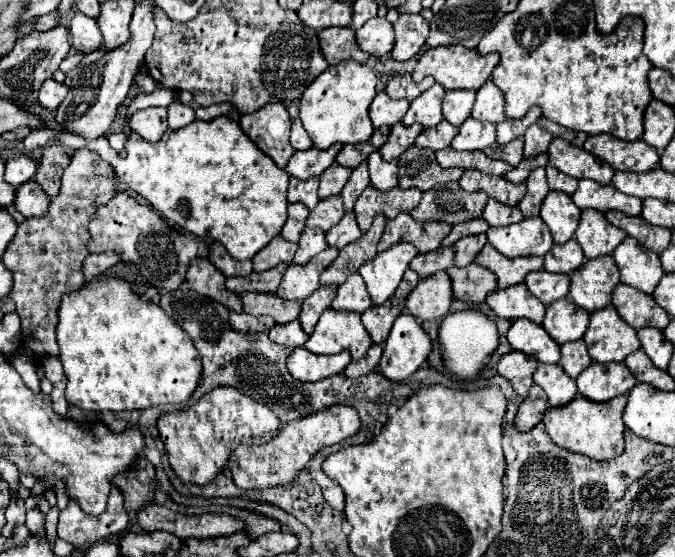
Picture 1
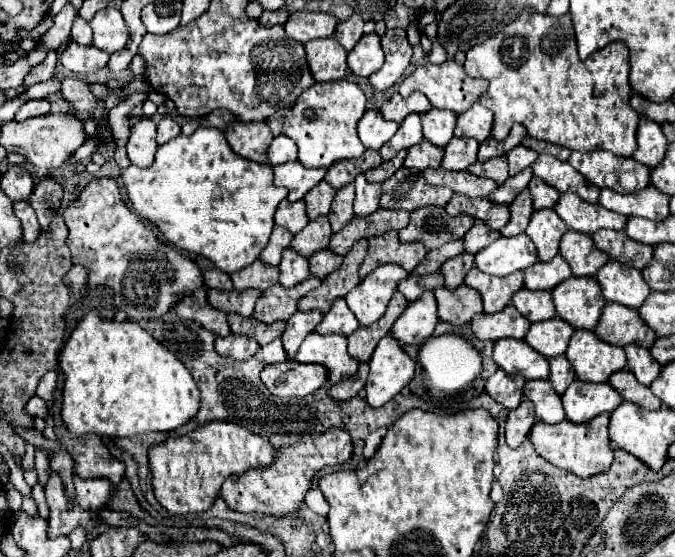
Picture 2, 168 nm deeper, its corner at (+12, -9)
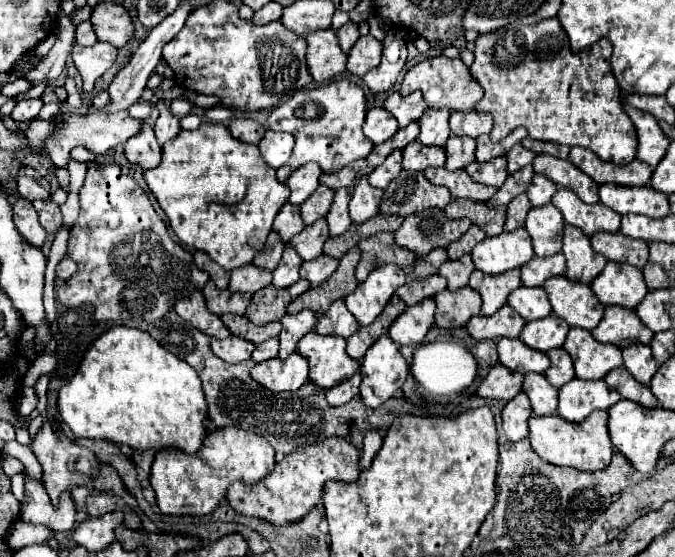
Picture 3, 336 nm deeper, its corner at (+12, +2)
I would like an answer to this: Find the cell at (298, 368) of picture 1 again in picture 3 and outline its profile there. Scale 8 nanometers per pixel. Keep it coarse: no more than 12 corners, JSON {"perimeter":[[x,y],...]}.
{"perimeter":[[300,353],[256,363],[250,377],[268,391],[296,391],[308,381]]}

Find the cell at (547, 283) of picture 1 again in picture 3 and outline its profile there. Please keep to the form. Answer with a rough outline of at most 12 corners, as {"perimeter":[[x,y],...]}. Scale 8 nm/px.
{"perimeter":[[520,287],[508,305],[526,321],[552,313],[542,287]]}

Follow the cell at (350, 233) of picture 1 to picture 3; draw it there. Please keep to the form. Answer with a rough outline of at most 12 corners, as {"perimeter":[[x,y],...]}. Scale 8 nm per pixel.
{"perimeter":[[320,255],[304,261],[300,277],[310,287],[324,283],[338,267],[338,261]]}

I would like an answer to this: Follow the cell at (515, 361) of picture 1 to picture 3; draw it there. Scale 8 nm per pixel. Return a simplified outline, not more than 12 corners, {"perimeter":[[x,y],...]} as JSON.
{"perimeter":[[498,363],[478,395],[510,401],[522,391],[524,375]]}

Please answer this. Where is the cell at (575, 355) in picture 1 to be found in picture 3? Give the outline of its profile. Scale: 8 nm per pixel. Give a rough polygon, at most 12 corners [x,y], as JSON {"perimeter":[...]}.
{"perimeter":[[552,349],[546,379],[560,389],[574,379],[572,359]]}

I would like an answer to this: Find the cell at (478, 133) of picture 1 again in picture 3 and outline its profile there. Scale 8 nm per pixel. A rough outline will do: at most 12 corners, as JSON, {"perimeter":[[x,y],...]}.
{"perimeter":[[450,137],[446,169],[464,169],[474,161],[476,141]]}

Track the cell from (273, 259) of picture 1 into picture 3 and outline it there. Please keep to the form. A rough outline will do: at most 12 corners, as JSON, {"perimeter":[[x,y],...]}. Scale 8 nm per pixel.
{"perimeter":[[244,265],[232,271],[232,293],[256,293],[268,287],[272,273]]}

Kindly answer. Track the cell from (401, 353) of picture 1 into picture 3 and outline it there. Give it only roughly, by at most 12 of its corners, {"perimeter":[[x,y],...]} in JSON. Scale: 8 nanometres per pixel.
{"perimeter":[[384,335],[366,351],[364,405],[378,409],[404,385],[408,363]]}

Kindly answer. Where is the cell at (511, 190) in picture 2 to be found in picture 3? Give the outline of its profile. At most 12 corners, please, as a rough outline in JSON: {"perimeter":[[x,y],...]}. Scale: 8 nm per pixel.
{"perimeter":[[532,165],[510,175],[488,207],[508,205],[532,183]]}

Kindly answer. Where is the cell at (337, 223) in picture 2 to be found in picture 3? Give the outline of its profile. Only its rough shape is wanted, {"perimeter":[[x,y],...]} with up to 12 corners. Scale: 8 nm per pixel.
{"perimeter":[[350,193],[334,195],[326,215],[332,237],[346,233]]}

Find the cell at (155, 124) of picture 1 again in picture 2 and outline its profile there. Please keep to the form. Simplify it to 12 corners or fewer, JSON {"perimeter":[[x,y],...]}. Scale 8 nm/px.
{"perimeter":[[140,118],[132,126],[128,158],[148,168],[156,154],[156,122]]}

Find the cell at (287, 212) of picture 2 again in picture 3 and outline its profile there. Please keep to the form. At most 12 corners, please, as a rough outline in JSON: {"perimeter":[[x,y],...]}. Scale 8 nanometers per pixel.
{"perimeter":[[286,203],[274,229],[288,243],[304,229],[300,209]]}

